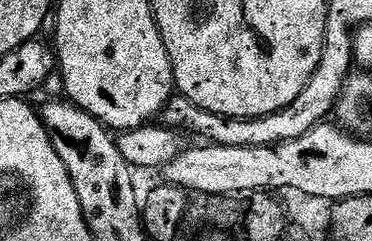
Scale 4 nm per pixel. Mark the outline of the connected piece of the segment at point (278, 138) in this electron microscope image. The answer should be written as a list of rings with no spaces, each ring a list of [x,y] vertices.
[[[340,56],[337,60],[331,60],[331,58],[321,60],[319,71],[312,77],[312,82],[306,89],[306,99],[297,100],[296,103],[286,106],[281,112],[266,114],[265,116],[249,116],[248,118],[219,116],[210,110],[202,110],[194,102],[186,99],[185,96],[176,94],[168,101],[162,113],[163,123],[175,130],[185,128],[188,132],[200,132],[201,141],[209,144],[221,144],[222,146],[270,148],[273,144],[284,143],[285,140],[302,138],[302,134],[306,134],[316,127],[321,119],[320,111],[328,103],[331,105],[339,97],[342,91],[342,80],[336,76],[345,75],[344,77],[347,77],[349,75],[349,73],[347,74],[349,57],[345,56]]]

